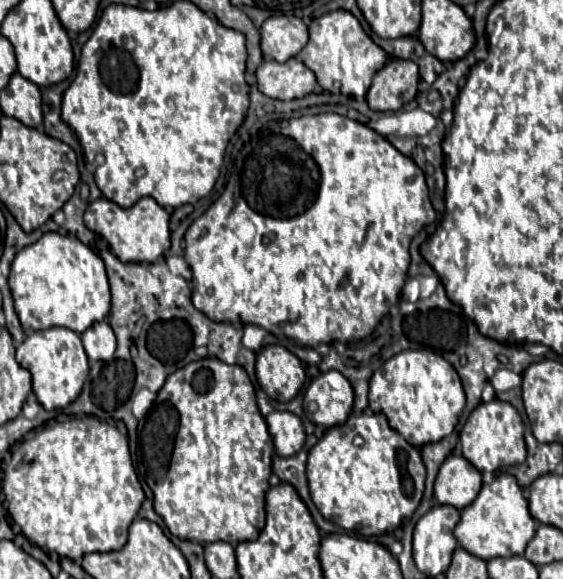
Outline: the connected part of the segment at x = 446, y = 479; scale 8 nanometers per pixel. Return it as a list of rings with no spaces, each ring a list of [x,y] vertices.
[[[461,455],[445,459],[435,481],[435,499],[441,505],[453,505],[455,509],[467,507],[481,491],[481,473]]]

